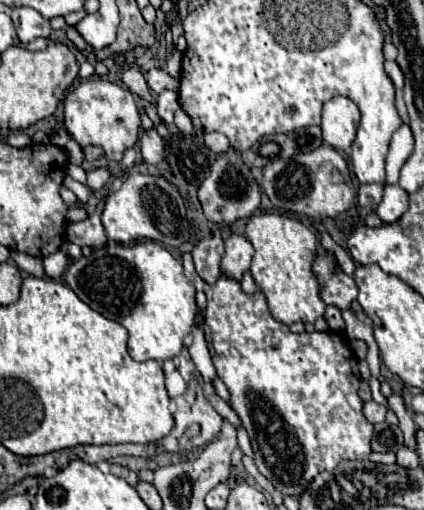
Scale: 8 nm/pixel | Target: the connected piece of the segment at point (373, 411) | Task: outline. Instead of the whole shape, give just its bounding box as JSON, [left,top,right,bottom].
[363,400,387,424]

